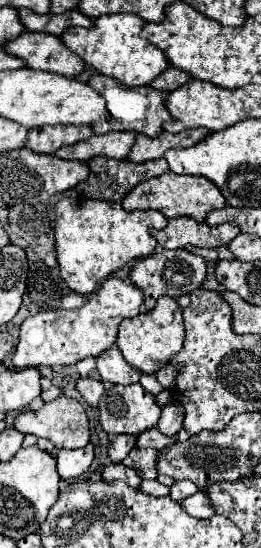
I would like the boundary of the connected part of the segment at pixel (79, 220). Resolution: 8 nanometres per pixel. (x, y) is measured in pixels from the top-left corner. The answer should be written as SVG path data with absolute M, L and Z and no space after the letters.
M87 198L59 200L55 218L55 246L61 278L71 290L91 294L101 280L123 268L127 262L153 254L157 242L151 236L151 228L161 226L167 226L167 218L157 210L125 212L119 202Z

